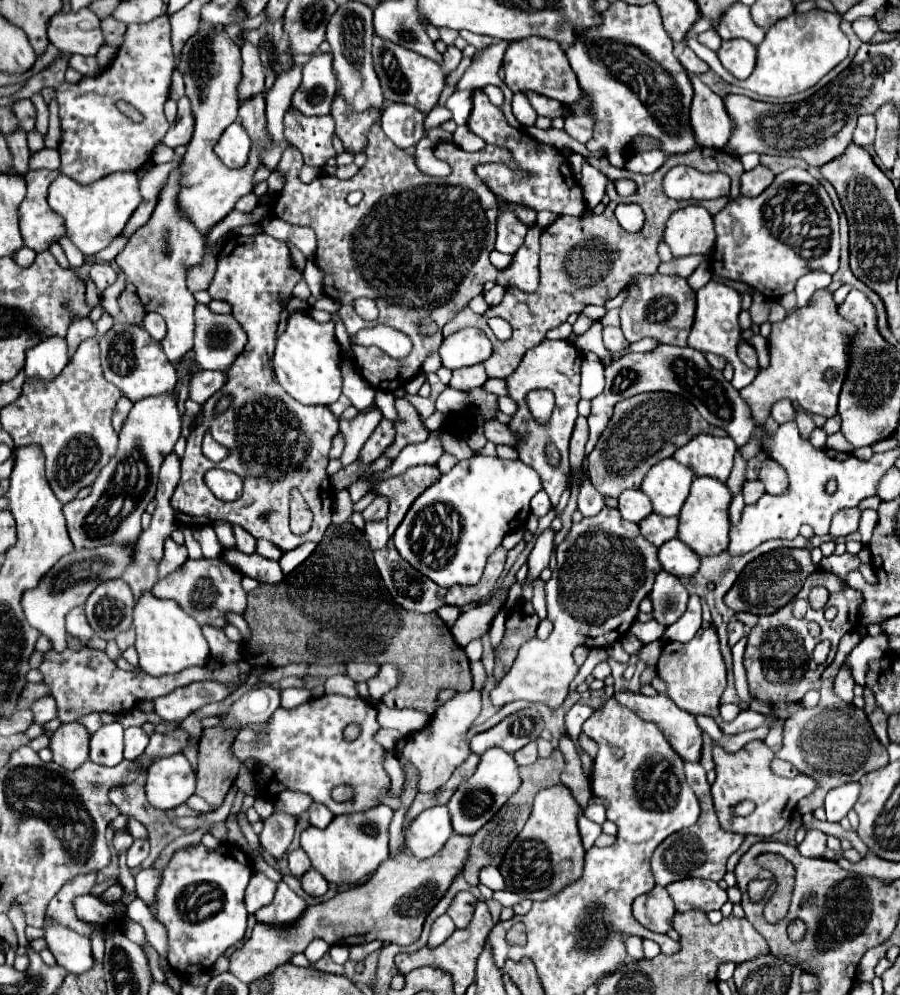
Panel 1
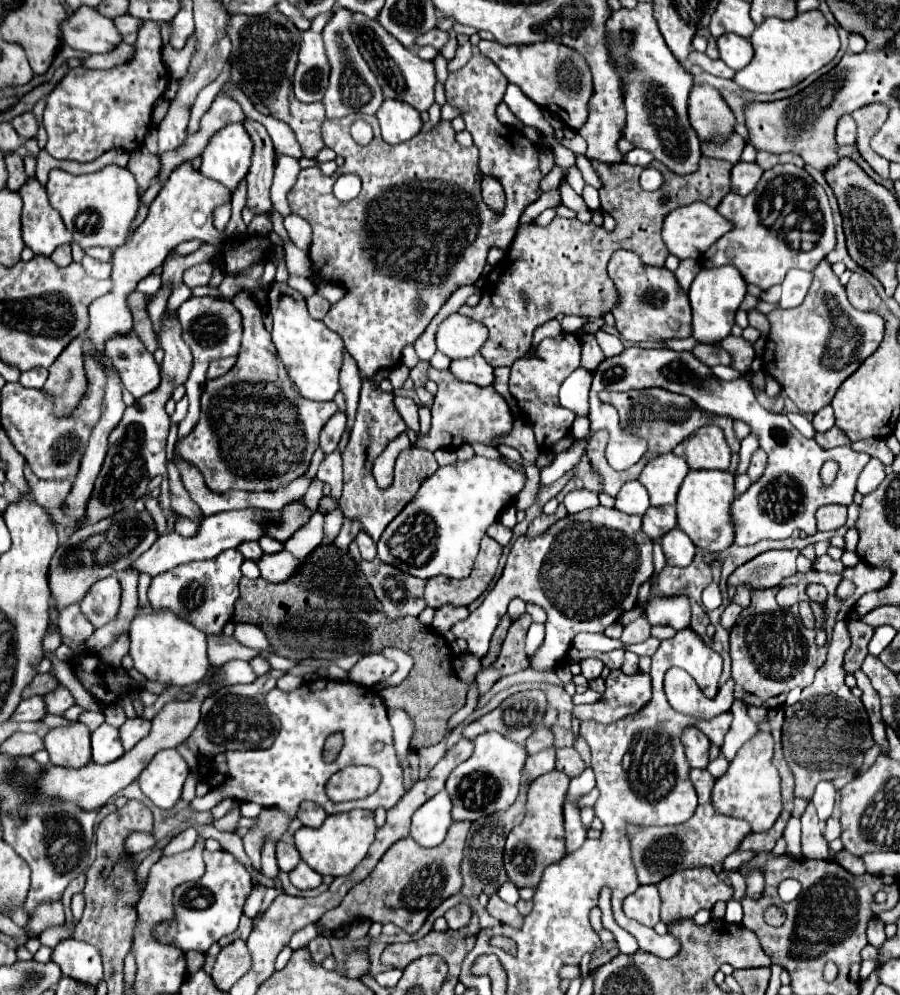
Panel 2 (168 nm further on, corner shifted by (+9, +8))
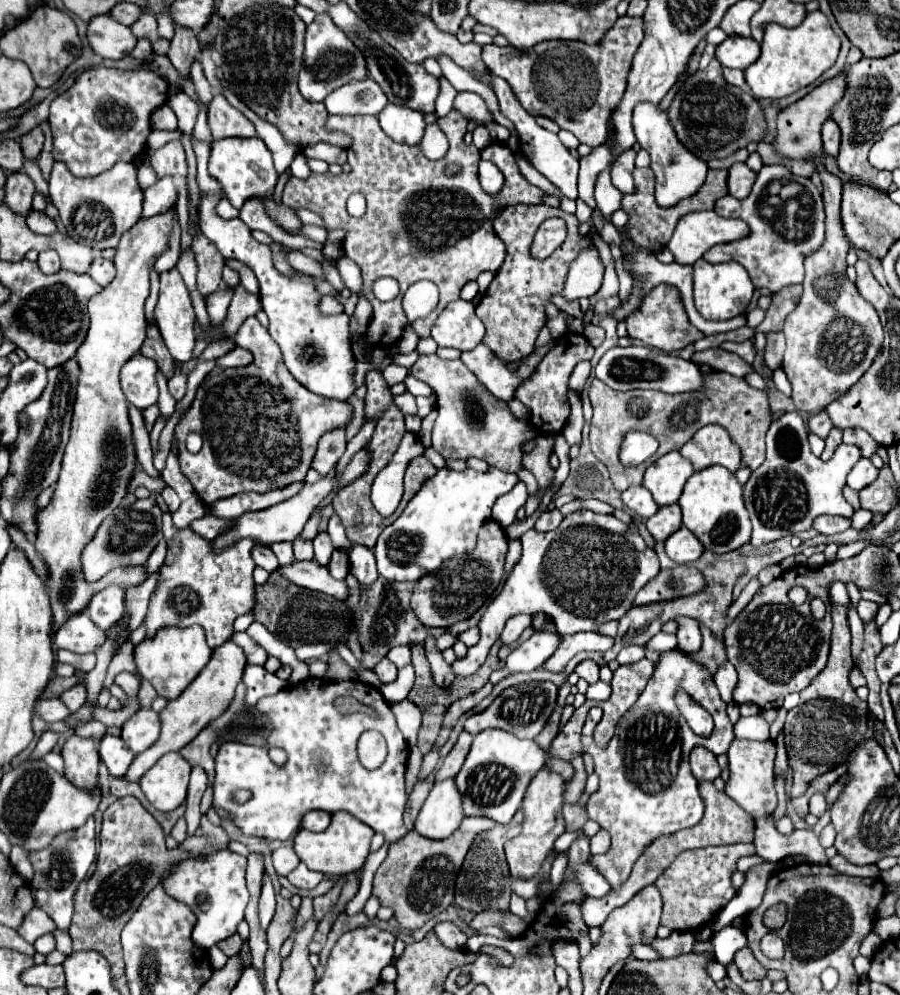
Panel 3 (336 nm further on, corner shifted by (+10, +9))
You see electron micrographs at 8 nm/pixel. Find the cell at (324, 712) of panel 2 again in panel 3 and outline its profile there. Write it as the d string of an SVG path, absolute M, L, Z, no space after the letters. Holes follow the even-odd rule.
M309 677L299 685L289 685L271 697L263 697L257 703L257 711L261 714L259 719L273 719L273 733L269 737L269 745L283 749L287 753L287 763L279 767L269 759L267 747L253 747L253 745L243 745L243 743L223 743L215 757L217 769L215 769L215 783L213 783L215 787L213 807L227 809L235 817L233 823L241 827L243 833L257 835L263 839L287 841L291 835L297 833L303 813L311 809L321 809L329 813L347 811L355 815L359 821L373 827L375 831L381 831L389 843L397 841L399 837L407 833L403 825L403 809L405 809L405 761L407 761L409 749L401 731L397 729L389 703L383 699L377 687L361 683L357 679L335 683L335 681ZM341 695L363 695L361 701L369 707L375 707L373 709L375 715L365 715L365 713L343 715L335 707L335 699ZM367 729L377 729L387 739L387 747L389 747L389 755L385 763L375 771L367 771L357 759L357 739ZM239 789L251 791L251 799L243 805L235 801L235 793Z

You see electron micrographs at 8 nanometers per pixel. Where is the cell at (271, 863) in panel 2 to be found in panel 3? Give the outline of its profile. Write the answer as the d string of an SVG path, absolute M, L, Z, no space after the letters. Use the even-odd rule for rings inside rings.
M265 873L263 875L263 891L261 891L261 899L259 899L259 919L261 919L263 929L267 929L273 913L275 913L275 891L273 891L271 877Z

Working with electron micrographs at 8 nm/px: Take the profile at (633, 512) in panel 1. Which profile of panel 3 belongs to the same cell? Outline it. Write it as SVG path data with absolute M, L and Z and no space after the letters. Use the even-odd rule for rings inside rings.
M635 485L635 487L625 489L621 499L623 499L627 511L631 511L633 515L637 515L641 519L649 519L659 509L659 505L655 505L651 493L643 485Z

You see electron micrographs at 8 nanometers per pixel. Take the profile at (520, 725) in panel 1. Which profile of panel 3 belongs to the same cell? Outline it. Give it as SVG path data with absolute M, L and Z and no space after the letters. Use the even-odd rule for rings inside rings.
M549 681L515 685L505 689L485 711L467 717L465 731L471 735L477 735L485 729L503 729L507 733L513 733L519 739L533 739L545 727L549 715L555 709L555 701L557 701L557 687Z

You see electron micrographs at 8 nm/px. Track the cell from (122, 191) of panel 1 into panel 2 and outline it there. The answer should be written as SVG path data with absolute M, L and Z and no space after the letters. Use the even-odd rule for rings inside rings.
M114 164L84 176L74 176L64 170L52 170L46 192L52 208L60 212L66 228L84 250L94 246L122 246L132 230L132 220L136 218L140 206L138 184L132 172Z

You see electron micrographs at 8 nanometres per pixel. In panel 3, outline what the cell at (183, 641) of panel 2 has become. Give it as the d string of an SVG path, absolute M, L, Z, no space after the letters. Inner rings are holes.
M199 625L193 627L163 627L155 633L153 639L143 639L139 645L135 645L133 657L137 665L137 673L145 677L155 691L165 699L175 699L181 695L181 691L203 671L203 667L209 663L211 647L207 647L205 631Z

